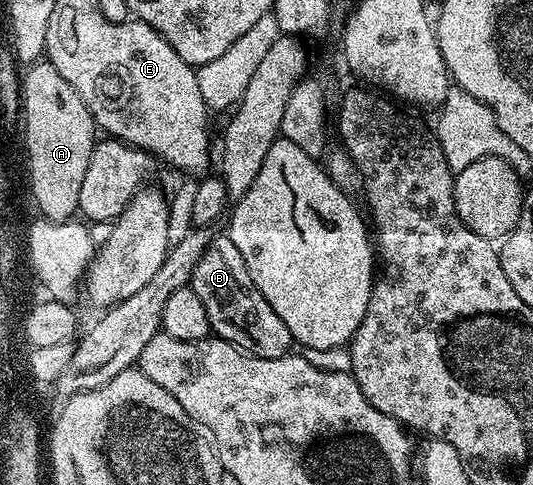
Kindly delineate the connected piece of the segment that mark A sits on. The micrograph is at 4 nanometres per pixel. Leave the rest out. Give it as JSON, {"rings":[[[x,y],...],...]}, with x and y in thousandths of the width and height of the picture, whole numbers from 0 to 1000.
{"rings":[[[75,122],[49,136],[51,153],[43,159],[43,208],[39,223],[53,235],[53,266],[56,268],[56,334],[64,348],[66,398],[71,400],[73,421],[86,433],[90,456],[131,456],[148,439],[152,410],[152,377],[159,369],[159,351],[167,346],[167,320],[174,320],[182,297],[182,260],[171,243],[167,221],[122,171],[114,146],[99,138],[96,128]]]}

